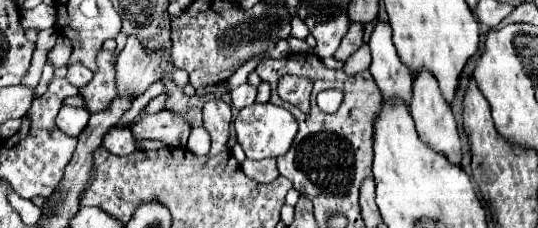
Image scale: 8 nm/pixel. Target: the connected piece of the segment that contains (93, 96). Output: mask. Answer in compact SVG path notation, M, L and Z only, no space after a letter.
M100 50L96 56L98 70L94 72L94 78L80 88L80 96L86 102L86 110L90 114L98 114L106 110L116 98L116 54L112 50Z

